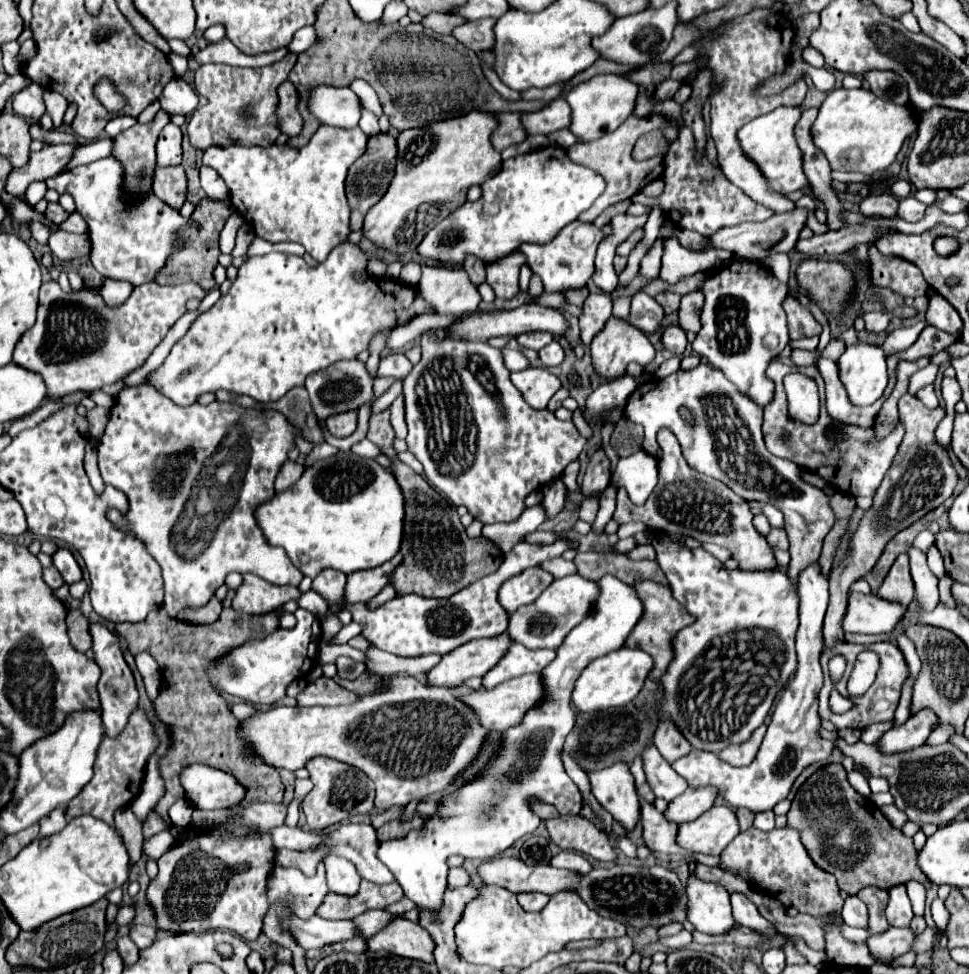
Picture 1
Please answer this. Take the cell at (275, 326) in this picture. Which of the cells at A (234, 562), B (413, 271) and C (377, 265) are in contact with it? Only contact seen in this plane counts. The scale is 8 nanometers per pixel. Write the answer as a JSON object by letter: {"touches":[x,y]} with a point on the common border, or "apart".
{"A":{"touches":[168,397]},"B":{"touches":[407,284]},"C":{"touches":[370,274]}}

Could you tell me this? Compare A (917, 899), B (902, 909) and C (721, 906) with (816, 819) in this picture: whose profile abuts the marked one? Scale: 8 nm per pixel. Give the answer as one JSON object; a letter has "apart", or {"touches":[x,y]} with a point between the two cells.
{"A":{"touches":[917,880]},"B":{"touches":[896,885]},"C":"apart"}

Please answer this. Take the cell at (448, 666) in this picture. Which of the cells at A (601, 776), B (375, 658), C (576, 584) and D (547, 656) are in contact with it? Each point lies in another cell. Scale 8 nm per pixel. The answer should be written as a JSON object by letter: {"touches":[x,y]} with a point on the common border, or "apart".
{"A":"apart","B":{"touches":[436,665]},"C":{"touches":[510,635]},"D":{"touches":[498,661]}}

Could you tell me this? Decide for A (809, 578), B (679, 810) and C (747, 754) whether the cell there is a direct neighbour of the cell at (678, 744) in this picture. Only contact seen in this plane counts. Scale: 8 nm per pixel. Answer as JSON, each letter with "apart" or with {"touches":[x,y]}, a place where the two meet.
{"A":{"touches":[681,757]},"B":"apart","C":"apart"}

